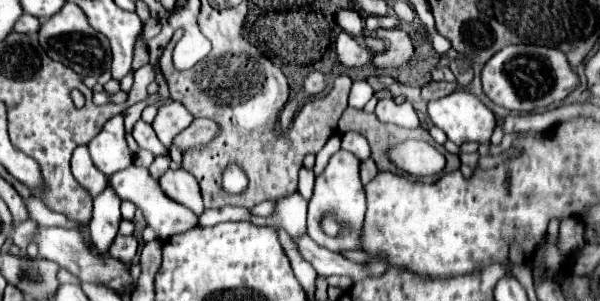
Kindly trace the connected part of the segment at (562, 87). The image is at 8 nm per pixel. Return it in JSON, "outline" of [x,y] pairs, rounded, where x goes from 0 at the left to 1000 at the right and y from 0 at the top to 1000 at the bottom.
{"outline":[[[847,150],[833,163],[803,229],[803,296],[817,336],[850,369],[890,369],[917,355],[947,322],[963,282],[963,249],[930,163],[893,150]]]}

